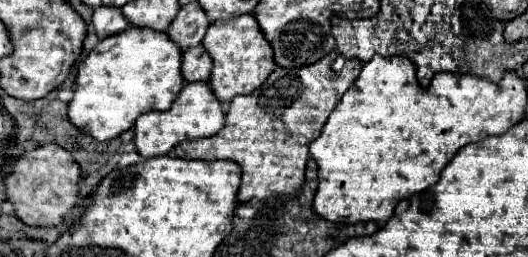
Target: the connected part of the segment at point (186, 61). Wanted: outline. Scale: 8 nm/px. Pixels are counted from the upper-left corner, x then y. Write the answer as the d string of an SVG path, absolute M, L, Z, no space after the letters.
M192 47L182 53L182 77L188 83L198 83L198 81L208 81L212 71L212 59L206 55L204 47Z

